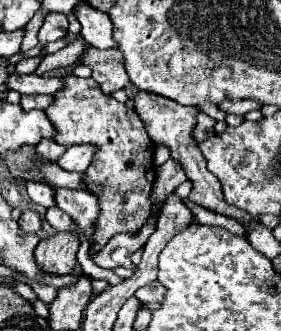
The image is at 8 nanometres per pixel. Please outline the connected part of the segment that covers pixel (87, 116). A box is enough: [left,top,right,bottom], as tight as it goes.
[46,73,156,253]

